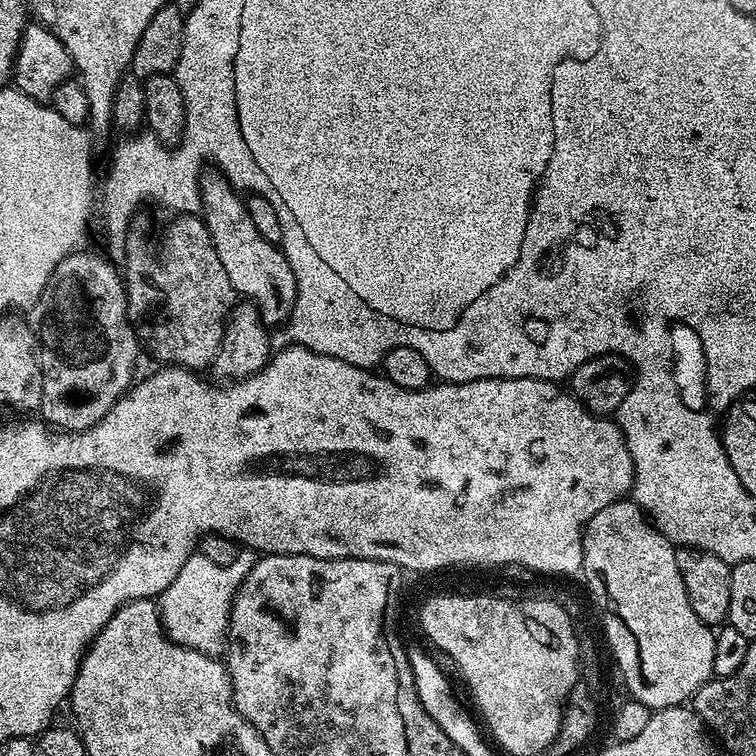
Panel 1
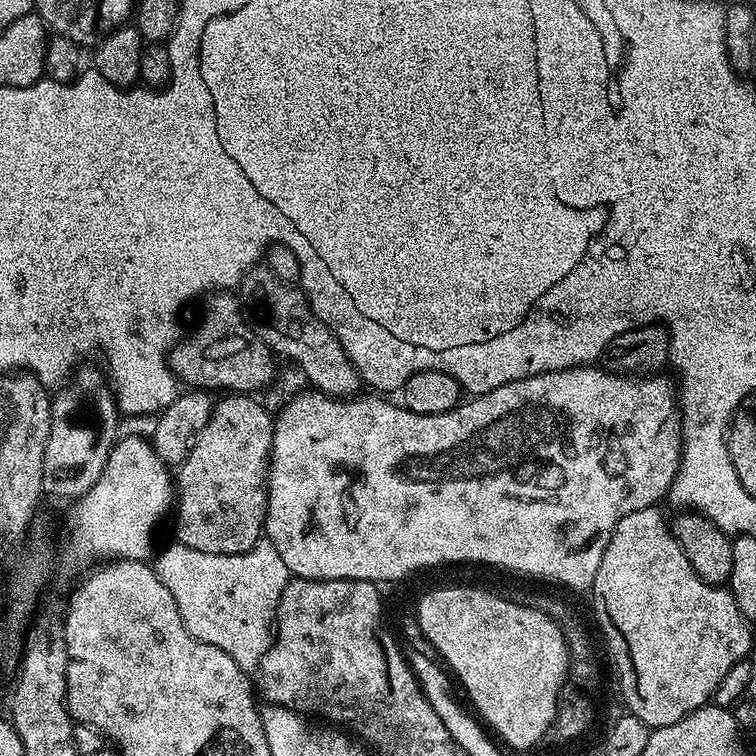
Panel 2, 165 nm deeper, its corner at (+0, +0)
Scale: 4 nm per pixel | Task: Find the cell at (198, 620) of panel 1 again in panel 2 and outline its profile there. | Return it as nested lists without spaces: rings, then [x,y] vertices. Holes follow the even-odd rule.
[[[267,542],[255,544],[242,554],[202,554],[202,550],[171,543],[155,553],[154,567],[162,586],[174,594],[186,630],[230,654],[243,672],[255,673],[274,639],[276,611],[290,579],[286,562]]]

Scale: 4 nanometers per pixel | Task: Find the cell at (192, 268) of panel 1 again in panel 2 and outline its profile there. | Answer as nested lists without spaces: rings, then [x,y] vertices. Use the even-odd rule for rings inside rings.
[[[220,290],[209,295],[203,304],[204,313],[196,329],[189,336],[187,333],[168,353],[168,365],[172,373],[181,385],[192,390],[224,388],[220,390],[228,394],[256,394],[259,388],[271,382],[276,372],[277,361],[272,349],[261,342],[256,329],[246,319],[239,295]]]

